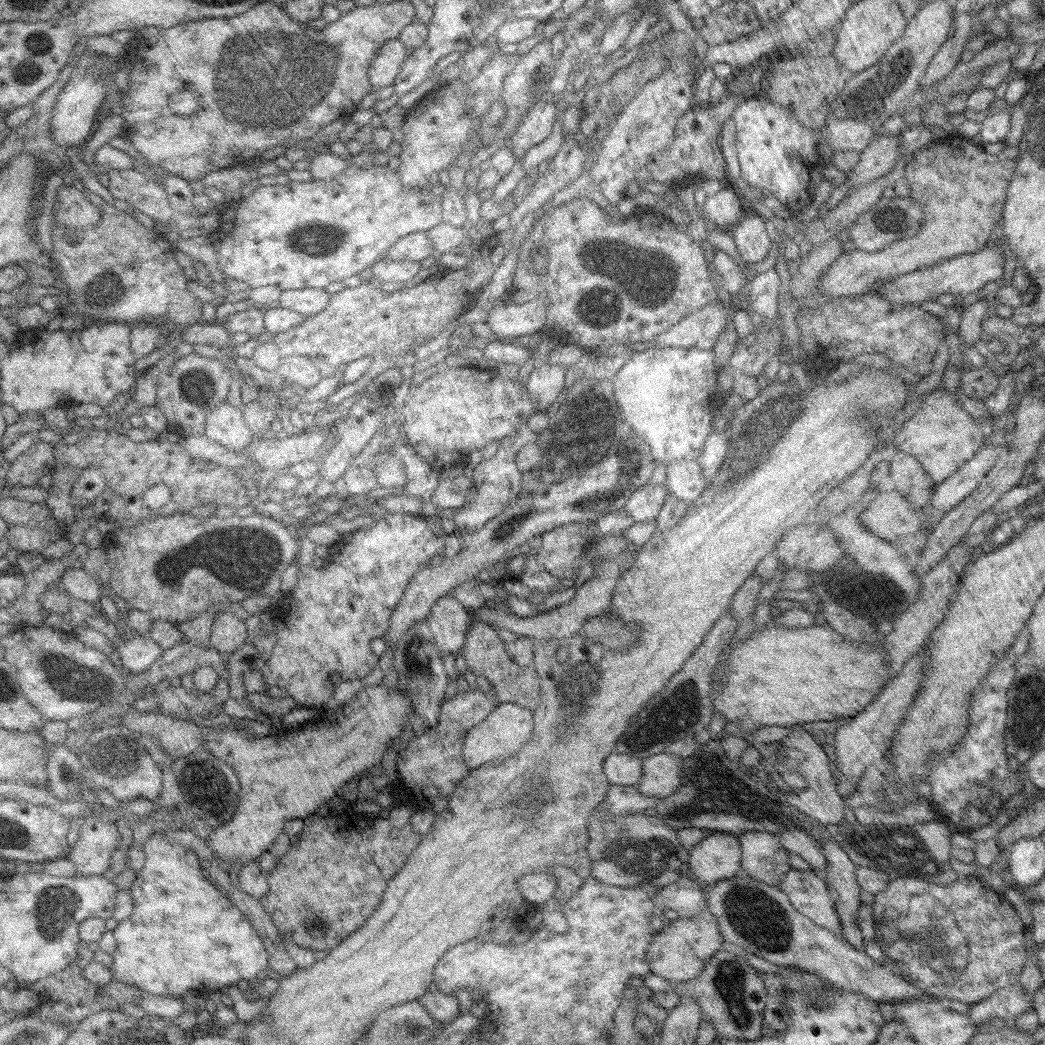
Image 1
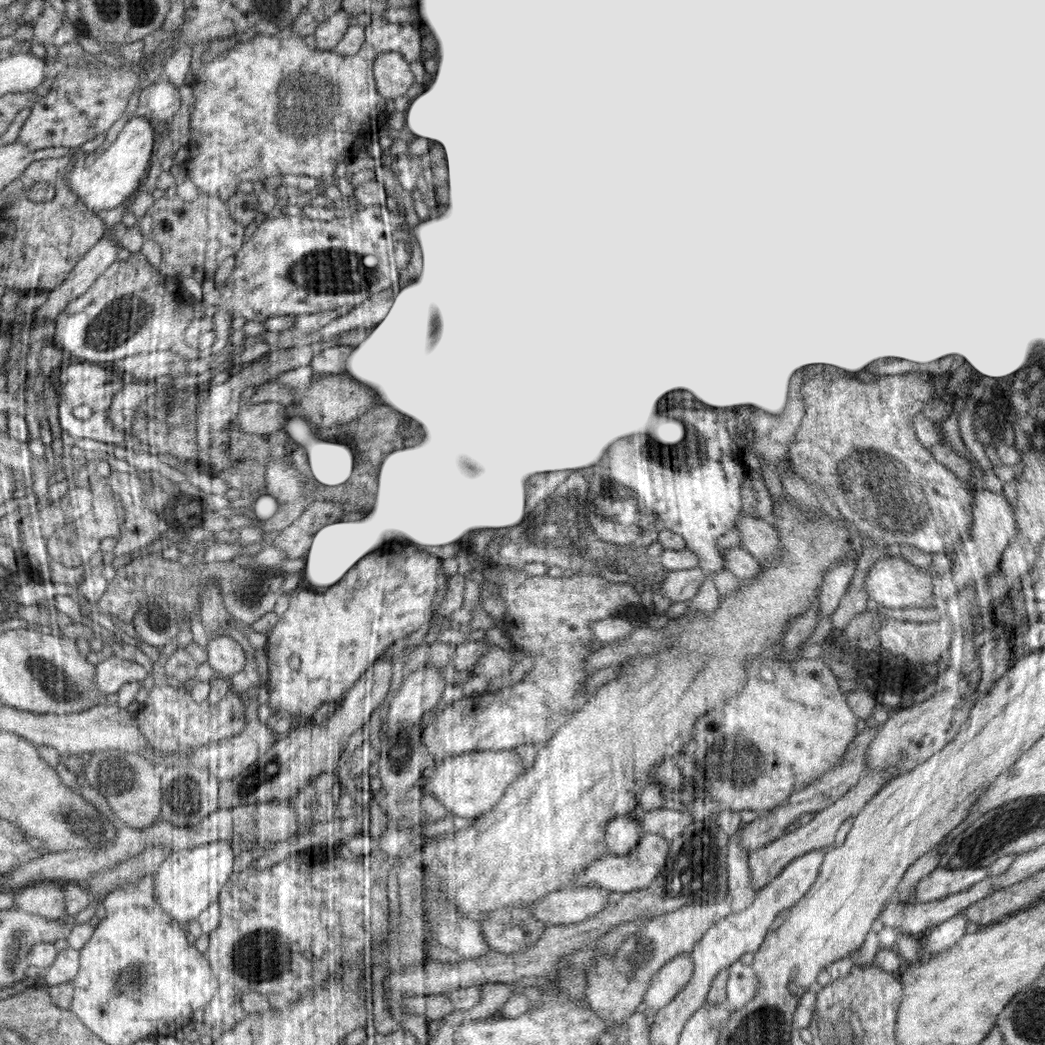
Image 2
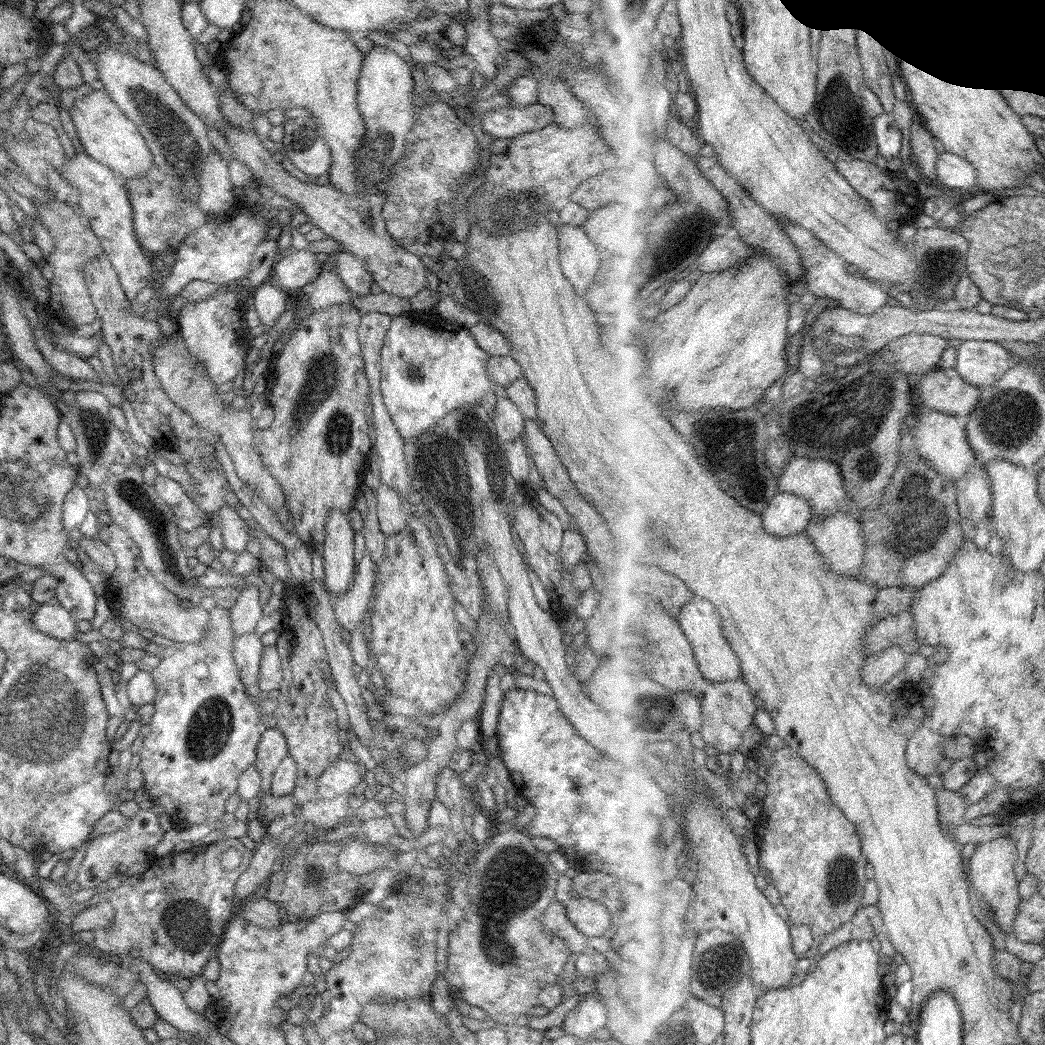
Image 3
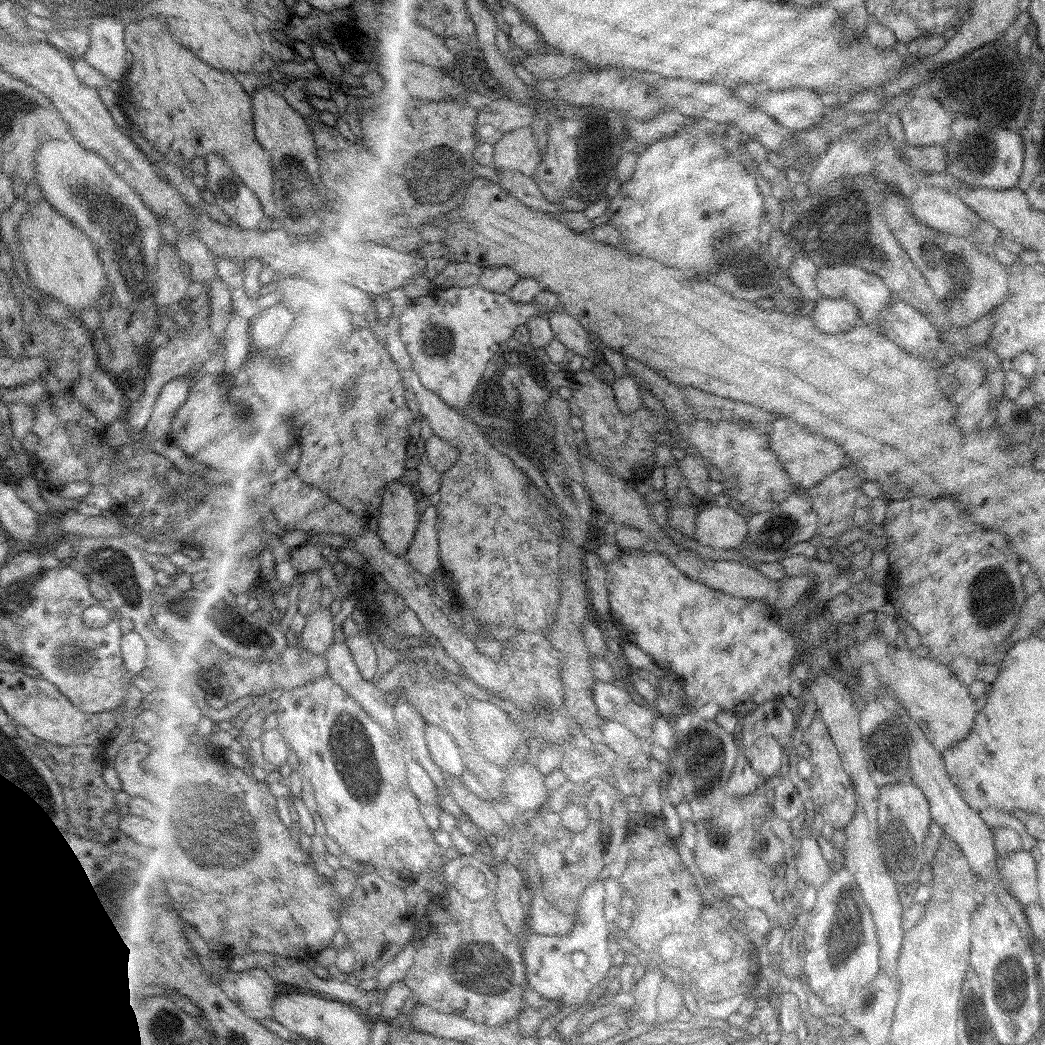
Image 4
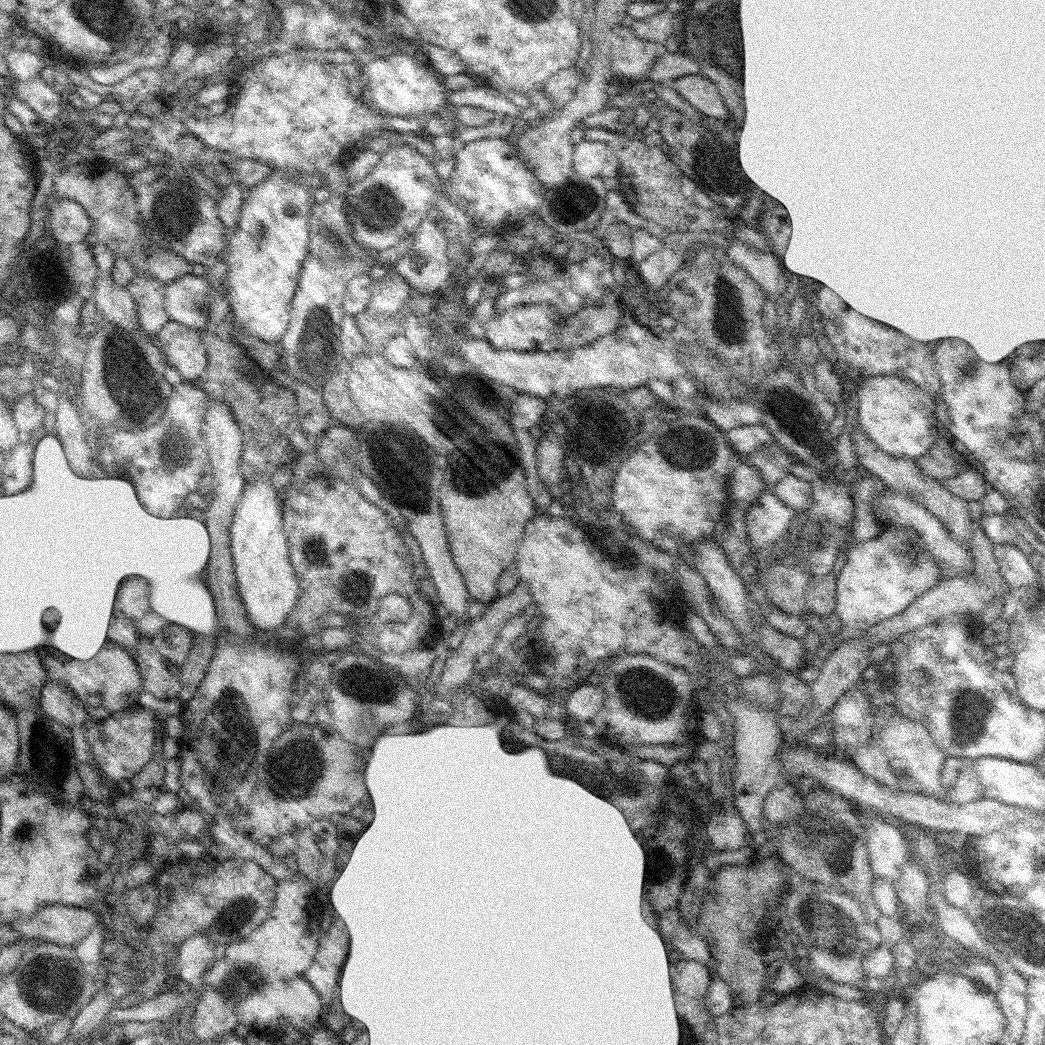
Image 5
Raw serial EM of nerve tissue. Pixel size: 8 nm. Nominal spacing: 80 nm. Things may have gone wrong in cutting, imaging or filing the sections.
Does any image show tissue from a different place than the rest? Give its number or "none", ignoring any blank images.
5

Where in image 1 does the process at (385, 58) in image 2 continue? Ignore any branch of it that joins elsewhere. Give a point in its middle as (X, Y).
(386, 66)

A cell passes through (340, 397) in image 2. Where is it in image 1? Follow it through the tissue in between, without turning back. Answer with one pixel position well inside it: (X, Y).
(298, 369)

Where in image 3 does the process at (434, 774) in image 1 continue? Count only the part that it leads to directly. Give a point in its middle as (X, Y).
(726, 709)

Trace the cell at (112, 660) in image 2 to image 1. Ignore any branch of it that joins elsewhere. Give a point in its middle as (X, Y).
(138, 654)

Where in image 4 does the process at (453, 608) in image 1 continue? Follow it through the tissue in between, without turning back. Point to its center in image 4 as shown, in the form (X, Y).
(720, 527)

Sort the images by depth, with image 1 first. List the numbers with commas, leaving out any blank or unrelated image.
1, 3, 4, 2

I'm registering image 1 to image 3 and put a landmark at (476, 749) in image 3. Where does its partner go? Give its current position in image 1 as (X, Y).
(369, 493)

